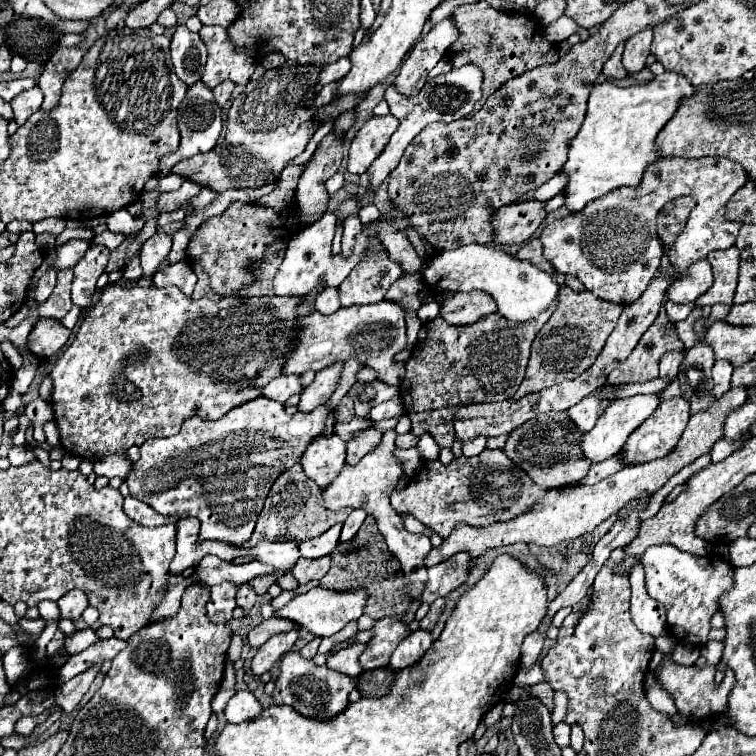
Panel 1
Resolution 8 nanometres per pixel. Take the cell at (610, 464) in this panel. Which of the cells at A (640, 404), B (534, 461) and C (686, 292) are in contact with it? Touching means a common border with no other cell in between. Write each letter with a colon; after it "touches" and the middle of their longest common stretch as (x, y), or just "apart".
A: touches (606, 458)
B: touches (587, 473)
C: apart

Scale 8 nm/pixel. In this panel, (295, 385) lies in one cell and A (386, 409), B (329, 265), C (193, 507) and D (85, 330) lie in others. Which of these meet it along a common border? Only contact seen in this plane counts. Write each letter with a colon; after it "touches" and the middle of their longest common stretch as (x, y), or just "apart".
A: apart
B: apart
C: touches (272, 399)
D: touches (268, 383)

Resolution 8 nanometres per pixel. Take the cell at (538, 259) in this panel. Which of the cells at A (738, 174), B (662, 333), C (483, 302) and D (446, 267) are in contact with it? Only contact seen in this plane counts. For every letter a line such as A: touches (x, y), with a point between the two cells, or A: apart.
A: touches (545, 256)
B: apart
C: apart
D: touches (535, 265)

